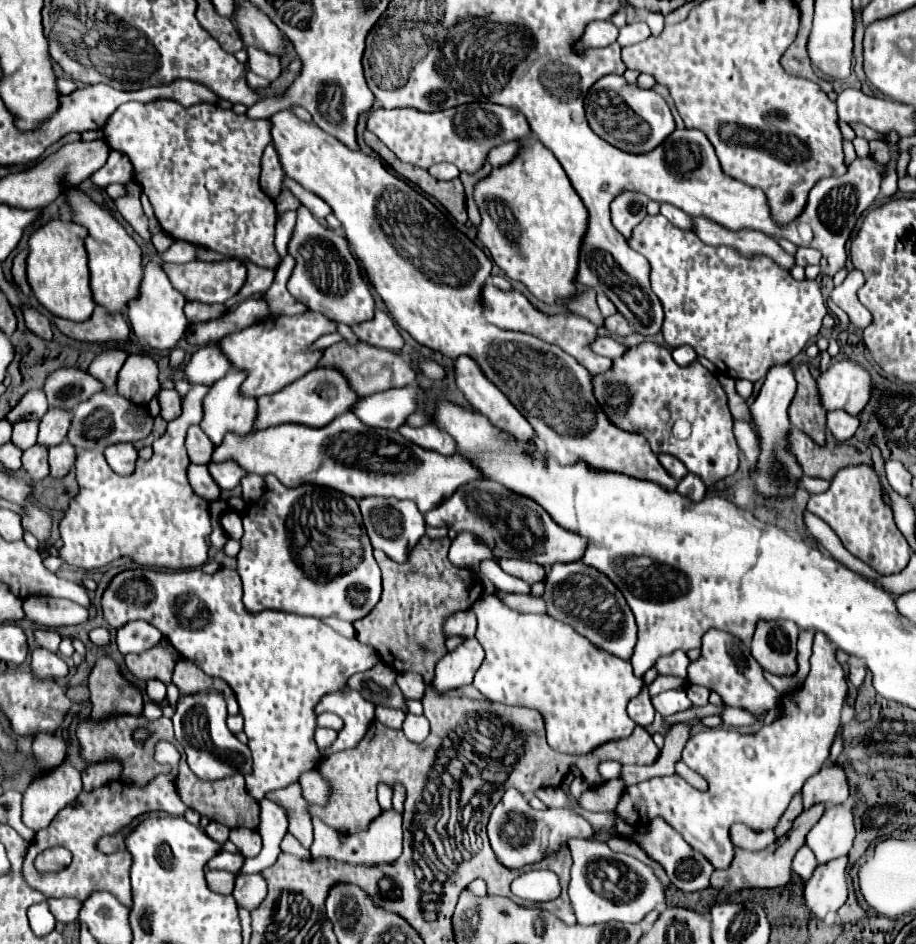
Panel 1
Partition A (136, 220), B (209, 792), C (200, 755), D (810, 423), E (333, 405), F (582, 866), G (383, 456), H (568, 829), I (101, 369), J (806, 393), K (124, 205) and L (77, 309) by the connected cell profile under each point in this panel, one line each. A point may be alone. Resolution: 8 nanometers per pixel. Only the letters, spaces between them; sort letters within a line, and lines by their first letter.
A K
B
C
D J
E
F
G
H
I
L

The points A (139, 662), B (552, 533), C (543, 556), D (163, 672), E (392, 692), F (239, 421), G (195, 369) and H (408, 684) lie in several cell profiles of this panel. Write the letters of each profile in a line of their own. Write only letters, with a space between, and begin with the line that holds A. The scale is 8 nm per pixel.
A D
B C
E
F
G
H

